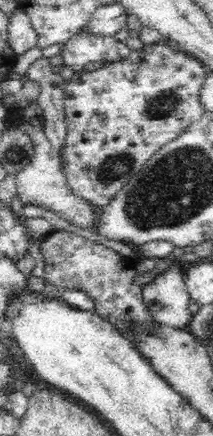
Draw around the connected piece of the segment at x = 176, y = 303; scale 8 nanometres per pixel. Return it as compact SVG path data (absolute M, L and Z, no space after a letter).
M176 267L162 270L152 282L146 283L142 300L156 322L164 326L183 329L193 320L185 275Z

